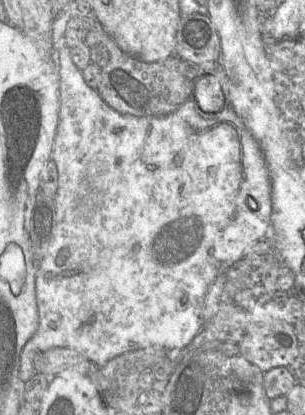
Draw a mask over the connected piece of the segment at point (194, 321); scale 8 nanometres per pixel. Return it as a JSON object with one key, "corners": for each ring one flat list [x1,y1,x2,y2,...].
{"corners":[[66,46,66,47,63,47,63,48,62,48,62,49,61,49,61,51,59,51,59,79,60,79,60,110,59,110,59,125,58,125,58,128,57,128,57,134,56,134,56,138,55,138,55,143,54,143,54,148,53,148,53,159,54,159,54,161,55,161,55,162,56,162,56,164,57,164,57,168,58,168,58,177,59,177,59,181,58,181,58,190,57,190,57,194,56,194,56,197,55,197,55,202,56,202,56,226,55,226,55,230,54,230,54,234,53,234,53,236,52,236,52,237,51,237,51,240,50,240,50,242,49,242,49,244,48,244,48,245,47,245,47,246,45,246,45,247,44,247,44,248,37,248,37,250,36,250,36,253,37,253,37,274,36,274,36,291,37,291,37,303,38,303,38,312,39,312,39,324,38,324,38,328,37,328,37,330,36,330,36,332,35,332,35,333,34,333,34,334,33,334,33,335,32,335,32,337,31,337,31,338,30,338,30,339,29,339,29,340,28,340,28,341,27,341,27,343,26,343,26,344,25,344,25,346,24,346,24,347,23,347,23,349,22,349,22,352,21,352,21,361,20,361,20,370,19,370,19,377,20,377,20,379,21,379,21,380,22,380,22,381,23,381,23,382,27,382,27,381,28,381,28,380,30,380,30,379,31,379,31,378,32,378,32,377,33,377,33,376,34,376,34,375,35,375,35,373,36,373,36,371,35,371,35,368,34,368,34,358,35,358,35,356,36,356,36,355,37,355,37,354,38,354,38,353,41,353,41,352,44,352,44,351,46,351,46,350,48,350,48,349,51,349,51,348,54,348,54,347,68,347,68,348,72,348,72,349,74,349,74,350,76,350,76,351,78,351,78,352,79,352,79,353,81,353,81,354,82,354,82,355,84,355,84,356,85,356,85,357,86,357,86,358,87,358,87,359,88,359,88,360,89,360,89,361,91,361,91,362,92,362,92,363,94,363,94,364,95,364,95,365,96,365,96,366,104,366,104,365,105,365,105,364,106,364,106,363,107,363,107,362,108,362,108,361,109,361,109,360,111,360,111,359,113,359,113,358,115,358,115,357,118,357,118,356,119,356,119,355,122,355,122,354,124,354,124,353,127,353,127,352,131,352,131,351,134,351,134,350,137,350,137,349,145,349,145,348,163,348,163,349,165,349,165,350,167,350,167,351,182,351,182,350,183,350,183,349,184,349,184,348,186,348,186,347,187,347,187,346,188,346,188,345,189,345,189,344,190,344,190,343,191,343,191,342,192,342,192,341,193,341,193,339,194,339,194,338,195,338,195,337,196,337,196,336,197,336,197,335,198,335,198,333,199,333,199,332,200,332,200,331,201,331,201,330,202,330,202,329,203,329,203,328,204,328,204,327,205,327,205,326,206,326,206,325,207,325,207,324,208,324,208,323,209,323,209,322,210,322,210,320,211,320,211,319,212,319,212,318,213,318,213,316,214,316,214,315,215,315,215,314,216,314,216,312,217,312,217,310,218,310,218,308,219,308,219,306,220,306,220,304,221,304,221,303,222,303,222,302,223,302,223,301,224,301,224,298,225,298,225,283,226,283,226,276,227,276,227,272,228,272,228,270,229,270,229,268,230,268,230,267,231,267,231,266,232,266,232,265,233,265,233,264,234,264,234,263,235,263,235,262,236,262,236,261,238,261,238,260,240,260,240,259,242,259,242,258,244,258,244,256,245,256,245,253,246,253,246,251,247,251,247,249,248,249,248,248,249,248,249,247,250,247,250,246,251,246,251,245,253,245,253,244,254,244,254,243,255,243,255,242,257,242,257,241,259,241,259,240,261,240,261,239,265,239,265,238,266,238,266,237,269,237,269,236,270,236,270,233,271,233,271,215,272,215,272,188,271,188,271,181,270,181,270,176,269,176,269,172,268,172,268,169,267,169,267,165,266,165,266,162,265,162,265,159,264,159,264,155,263,155,263,152,262,152,262,150,261,150,261,148,260,148,260,145,259,145,259,144,258,144,258,142,257,142,257,141,256,141,256,139,255,139,255,138,254,138,254,137,253,137,253,135,252,135,252,134,251,134,251,132,250,132,250,131,249,131,249,129,248,129,248,128,247,128,247,127,246,127,246,125,245,125,245,123,244,123,244,122,243,122,243,120,242,120,242,119,241,119,241,118,240,118,240,117,239,117,239,116,238,116,238,115,237,115,237,113,236,113,236,112,235,112,235,110,234,110,234,109,233,109,233,108,232,108,232,107,231,107,231,106,230,106,230,105,228,105,228,106,226,106,226,107,224,107,224,108,223,108,223,109,222,109,222,110,221,110,221,111,220,111,220,112,218,112,218,113,215,113,215,114,208,114,208,113,206,113,206,112,204,112,204,113,205,113,205,114,206,114,206,115,208,115,208,116,210,116,210,117,209,117,209,118,204,118,204,117,202,117,202,116,201,116,201,115,200,115,200,112,199,112,199,109,200,109,200,108,199,108,199,106,198,106,198,104,197,104,197,102,196,102,196,101,195,101,195,98,194,98,194,97,193,97,193,99,190,99,190,98,189,98,189,99,188,99,188,100,187,100,187,101,186,101,186,102,184,102,184,103,183,103,183,104,182,104,182,105,181,105,181,106,180,106,180,107,179,107,179,108,178,108,178,109,177,109,177,110,176,110,176,111,174,111,174,112,173,112,173,113,171,113,171,114,169,114,169,115,167,115,167,116,163,116,163,117,134,117,134,116,127,116,127,115,123,115,123,114,121,114,121,113,119,113,119,112,118,112,118,111,116,111,116,110,114,110,114,109,113,109,113,108,111,108,111,107,110,107,110,106,109,106,109,105,107,105,107,104,106,104,106,103,105,103,105,102,104,102,104,100,103,100,103,99,102,99,102,98,101,98,101,97,100,97,100,95,99,95,99,94,98,94,98,93,97,93,97,91,96,91,96,90,94,90,94,89,92,89,92,88,90,88,90,87,89,87,89,86,88,86,88,85,87,85,87,84,86,84,86,83,85,83,85,81,84,81,84,79,83,79,83,76,82,76,82,72,81,72,81,71,80,71,80,70,79,70,79,69,78,69,78,68,77,68,77,67,76,67,76,66,75,66,75,65,74,65,74,63,73,63,73,62,72,62,72,59,71,59,71,54,70,54,70,48,68,48,68,47,67,47,67,46]]}

